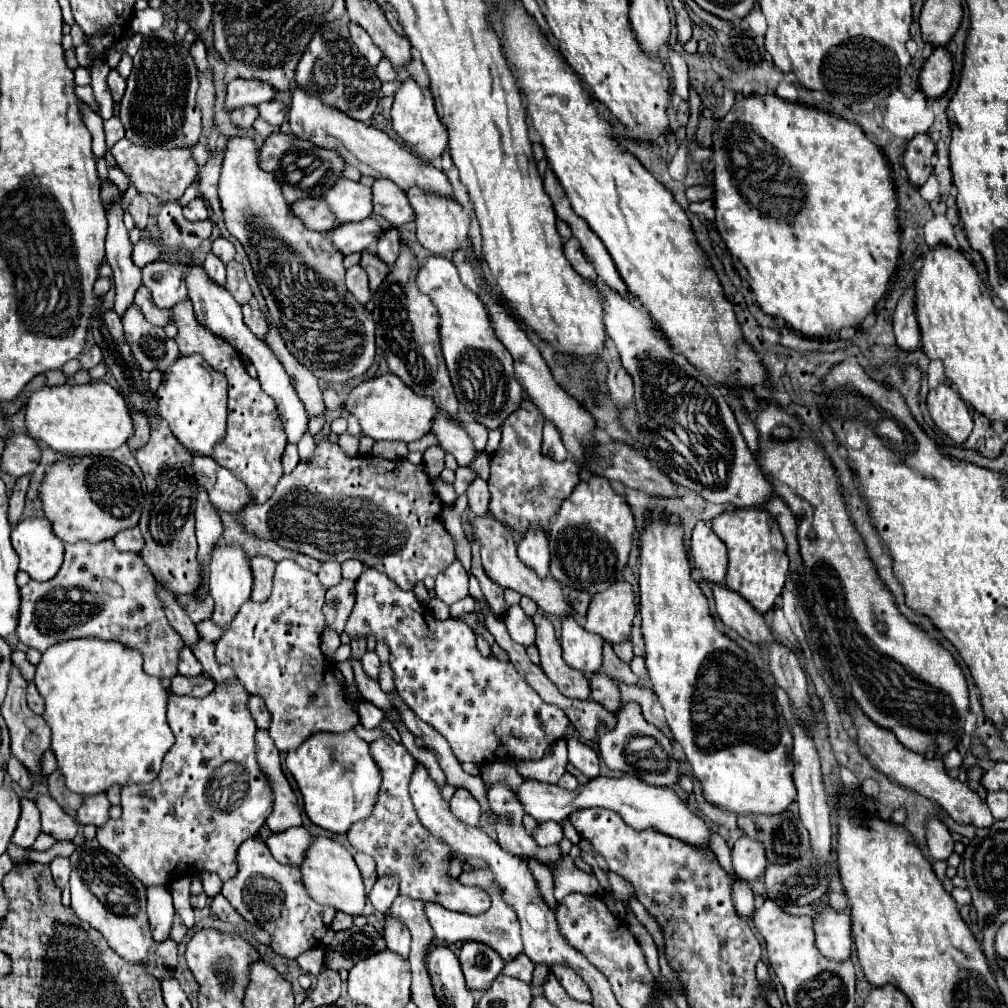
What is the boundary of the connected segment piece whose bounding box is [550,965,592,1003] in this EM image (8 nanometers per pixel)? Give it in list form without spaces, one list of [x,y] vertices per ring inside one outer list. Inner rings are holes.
[[[552,965],[550,969],[556,979],[560,981],[560,985],[566,989],[566,993],[576,999],[576,1001],[584,1001],[584,1003],[590,1003],[592,1001],[592,993],[588,989],[588,985],[582,981],[580,973],[576,973],[574,969],[568,969],[564,965]]]

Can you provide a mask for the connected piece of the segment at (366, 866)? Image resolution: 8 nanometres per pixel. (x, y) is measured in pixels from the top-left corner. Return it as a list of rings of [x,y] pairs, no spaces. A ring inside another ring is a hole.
[[[356,853],[354,855],[354,861],[356,865],[360,867],[362,871],[362,877],[364,877],[364,885],[366,885],[366,891],[370,891],[378,879],[376,875],[376,861],[372,861],[372,857],[368,857],[366,853]]]

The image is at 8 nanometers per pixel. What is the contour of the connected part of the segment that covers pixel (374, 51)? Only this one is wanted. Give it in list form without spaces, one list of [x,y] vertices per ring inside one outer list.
[[[348,23],[348,29],[350,29],[352,41],[360,49],[360,53],[370,61],[370,65],[378,65],[378,61],[382,59],[382,51],[378,49],[378,45],[374,45],[370,35],[360,25],[356,25],[356,23]]]

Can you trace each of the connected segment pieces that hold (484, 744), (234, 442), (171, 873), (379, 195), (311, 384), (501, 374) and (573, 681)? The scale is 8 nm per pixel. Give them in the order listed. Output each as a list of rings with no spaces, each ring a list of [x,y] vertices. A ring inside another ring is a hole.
[[[372,567],[356,579],[356,605],[346,633],[372,633],[388,641],[398,695],[424,723],[436,727],[460,763],[490,763],[514,755],[540,759],[568,731],[568,717],[556,705],[544,703],[512,663],[478,653],[476,635],[464,619],[438,621],[412,591],[400,589]]]
[[[184,301],[184,305],[176,305],[172,309],[174,317],[172,323],[178,325],[178,337],[176,343],[180,347],[182,355],[192,355],[200,353],[206,363],[214,369],[226,375],[228,379],[228,425],[226,425],[226,435],[220,445],[216,445],[214,453],[210,455],[216,463],[222,467],[234,471],[238,477],[242,477],[254,495],[256,503],[264,503],[272,497],[276,483],[284,475],[282,471],[282,453],[286,447],[286,433],[280,421],[280,415],[276,413],[276,403],[272,401],[270,395],[266,395],[260,389],[258,379],[250,377],[244,361],[240,359],[238,351],[224,341],[222,337],[216,337],[210,329],[204,329],[200,321],[196,321],[192,301]]]
[[[240,679],[218,683],[204,699],[170,693],[168,723],[176,743],[164,757],[160,775],[144,785],[124,785],[122,817],[106,821],[96,833],[100,845],[114,853],[136,879],[144,881],[144,885],[168,885],[184,871],[210,871],[216,873],[222,883],[232,879],[236,875],[236,849],[246,839],[256,837],[268,813],[272,813],[272,789],[264,773],[260,773],[260,765],[256,765],[254,735],[258,727],[250,715],[248,697],[250,693],[244,691]]]
[[[392,181],[384,183],[374,183],[372,185],[372,195],[374,195],[374,213],[388,219],[394,227],[400,227],[404,223],[412,223],[414,209],[408,205],[406,193]]]
[[[270,327],[268,331],[268,337],[266,337],[266,345],[274,351],[274,355],[278,357],[278,361],[284,365],[300,401],[304,403],[306,407],[306,413],[308,417],[320,417],[326,407],[324,407],[324,401],[322,401],[322,391],[318,387],[318,379],[308,373],[308,369],[304,369],[294,357],[292,353],[286,349],[280,333],[276,327]]]
[[[428,257],[418,273],[418,289],[430,295],[440,313],[440,341],[448,373],[460,405],[484,427],[498,429],[518,409],[524,389],[516,381],[512,355],[496,337],[480,297],[468,289],[456,265],[444,257]],[[520,391],[520,395],[518,395]]]
[[[534,615],[536,647],[540,651],[540,667],[546,677],[560,689],[562,695],[574,699],[590,697],[590,681],[584,673],[568,667],[562,659],[562,647],[554,635],[552,623],[544,615]]]

